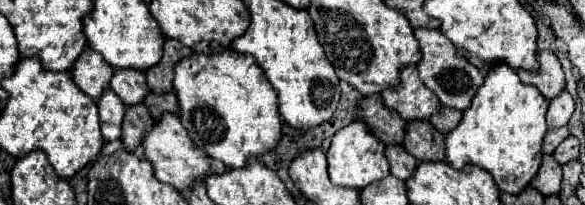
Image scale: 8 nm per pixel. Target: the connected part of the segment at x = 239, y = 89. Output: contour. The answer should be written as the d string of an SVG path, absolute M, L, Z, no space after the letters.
M210 43L208 53L192 53L174 67L174 91L180 105L180 121L190 139L226 167L244 167L250 157L258 157L276 147L282 135L276 91L266 81L252 55L238 55Z

